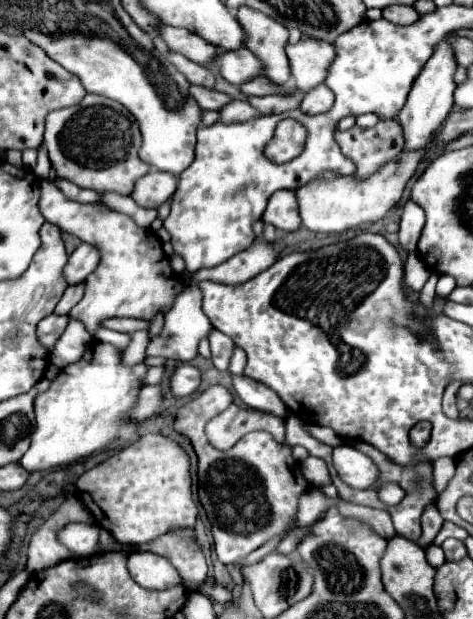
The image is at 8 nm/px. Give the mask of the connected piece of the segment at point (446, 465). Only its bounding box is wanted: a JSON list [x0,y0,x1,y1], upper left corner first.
[433,457,457,497]

